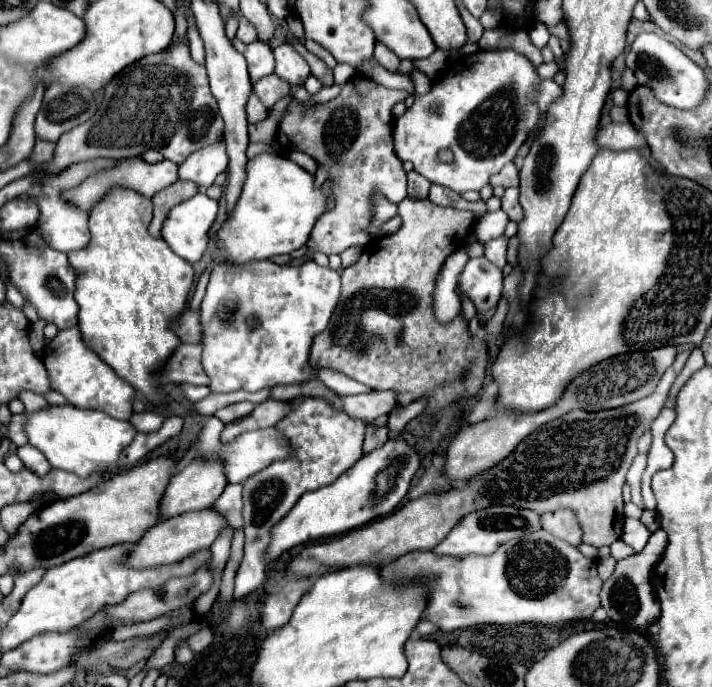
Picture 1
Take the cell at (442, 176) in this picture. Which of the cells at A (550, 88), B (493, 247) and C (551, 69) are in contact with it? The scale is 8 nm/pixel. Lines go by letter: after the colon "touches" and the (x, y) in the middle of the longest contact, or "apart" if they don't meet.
A: touches (537, 99)
B: apart
C: touches (539, 73)

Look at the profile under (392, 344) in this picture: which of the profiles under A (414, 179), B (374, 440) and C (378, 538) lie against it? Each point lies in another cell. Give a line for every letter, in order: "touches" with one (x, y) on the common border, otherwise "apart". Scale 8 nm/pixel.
A: touches (417, 198)
B: apart
C: apart

